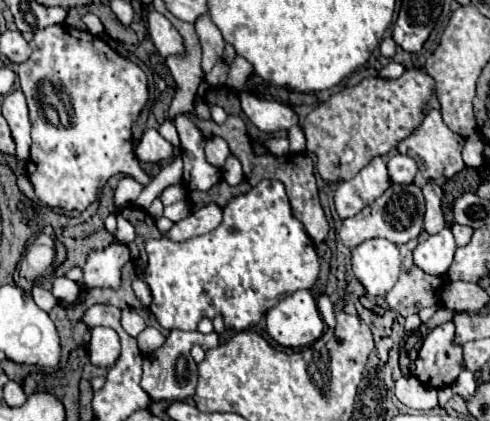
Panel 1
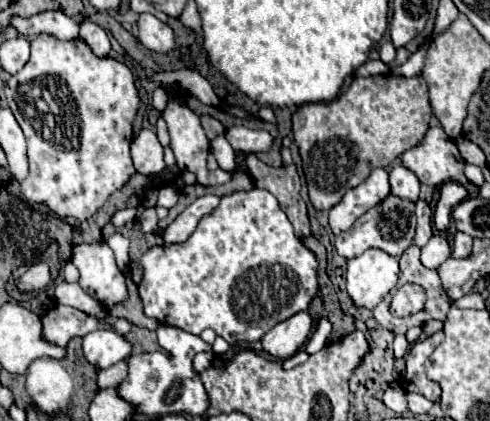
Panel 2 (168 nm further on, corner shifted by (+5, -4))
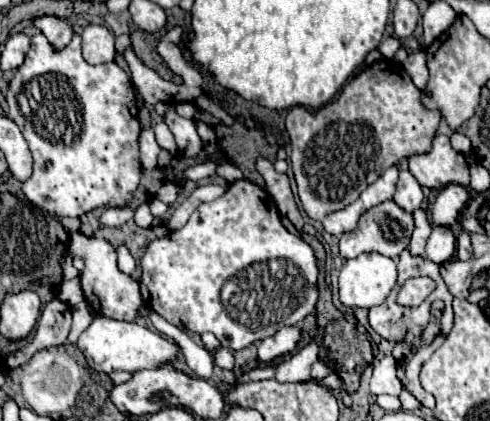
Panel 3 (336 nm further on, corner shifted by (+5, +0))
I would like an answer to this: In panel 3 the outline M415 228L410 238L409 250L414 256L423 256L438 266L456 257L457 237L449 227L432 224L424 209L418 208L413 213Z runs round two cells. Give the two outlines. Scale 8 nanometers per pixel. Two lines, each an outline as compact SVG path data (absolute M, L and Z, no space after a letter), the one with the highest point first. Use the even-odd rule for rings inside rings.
M418 208L413 213L415 228L410 238L409 250L414 256L424 256L426 242L431 235L432 222L424 209Z
M432 224L423 257L441 266L446 261L455 259L455 250L457 250L457 237L449 227Z

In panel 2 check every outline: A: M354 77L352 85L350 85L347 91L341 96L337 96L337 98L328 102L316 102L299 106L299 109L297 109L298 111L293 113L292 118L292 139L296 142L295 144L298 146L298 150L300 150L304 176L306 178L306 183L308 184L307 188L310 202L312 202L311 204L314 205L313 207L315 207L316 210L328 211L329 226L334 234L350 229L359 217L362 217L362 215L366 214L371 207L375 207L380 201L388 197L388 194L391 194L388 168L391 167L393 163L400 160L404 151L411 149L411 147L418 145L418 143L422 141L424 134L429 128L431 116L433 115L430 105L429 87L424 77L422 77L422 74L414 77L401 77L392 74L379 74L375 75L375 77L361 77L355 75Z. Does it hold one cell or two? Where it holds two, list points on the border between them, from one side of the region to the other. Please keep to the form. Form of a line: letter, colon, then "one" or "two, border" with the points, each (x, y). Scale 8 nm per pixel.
A: two, border (387, 169), (382, 166), (375, 166), (327, 210)

